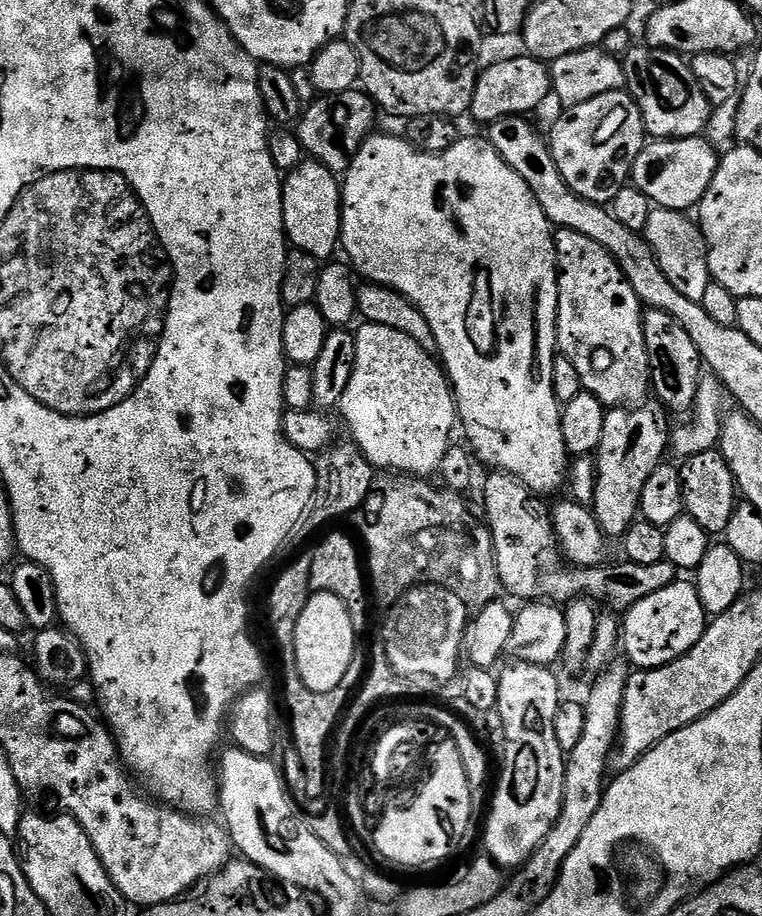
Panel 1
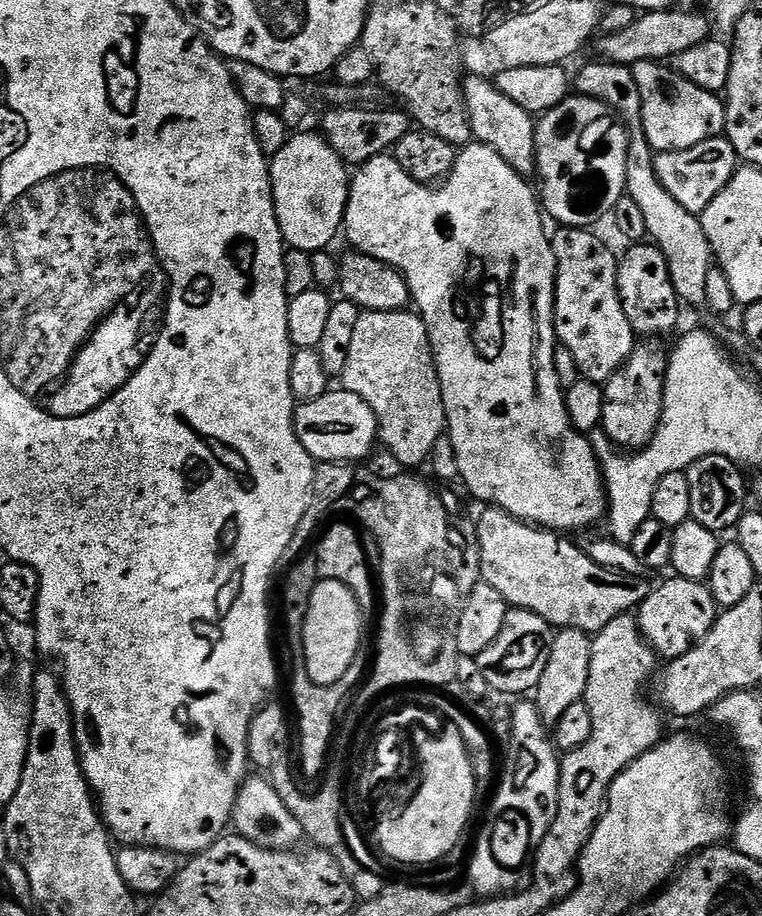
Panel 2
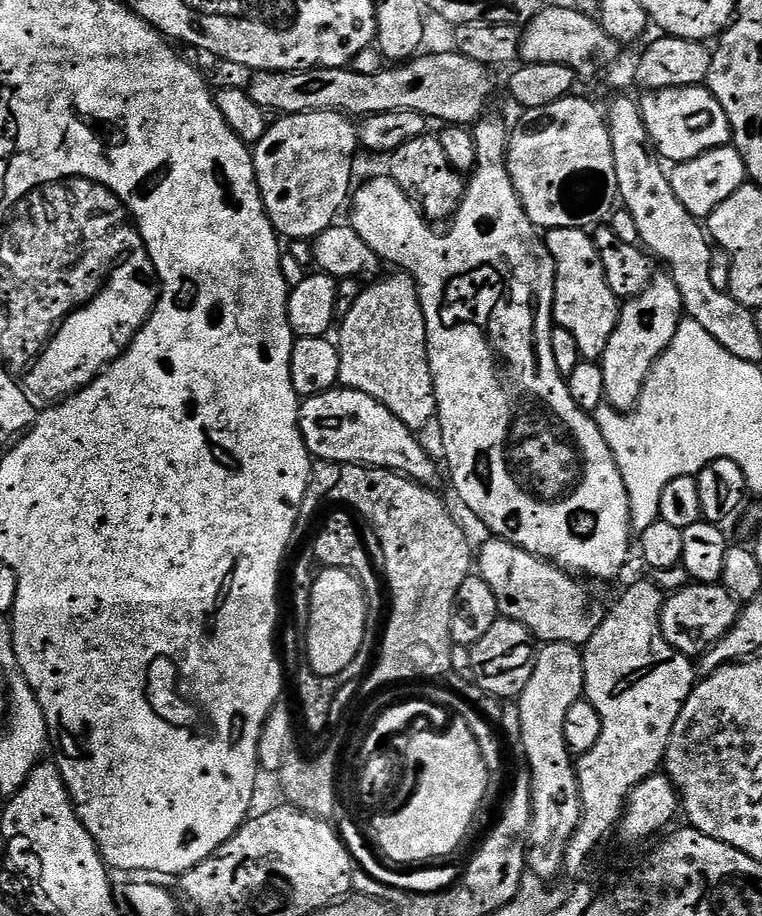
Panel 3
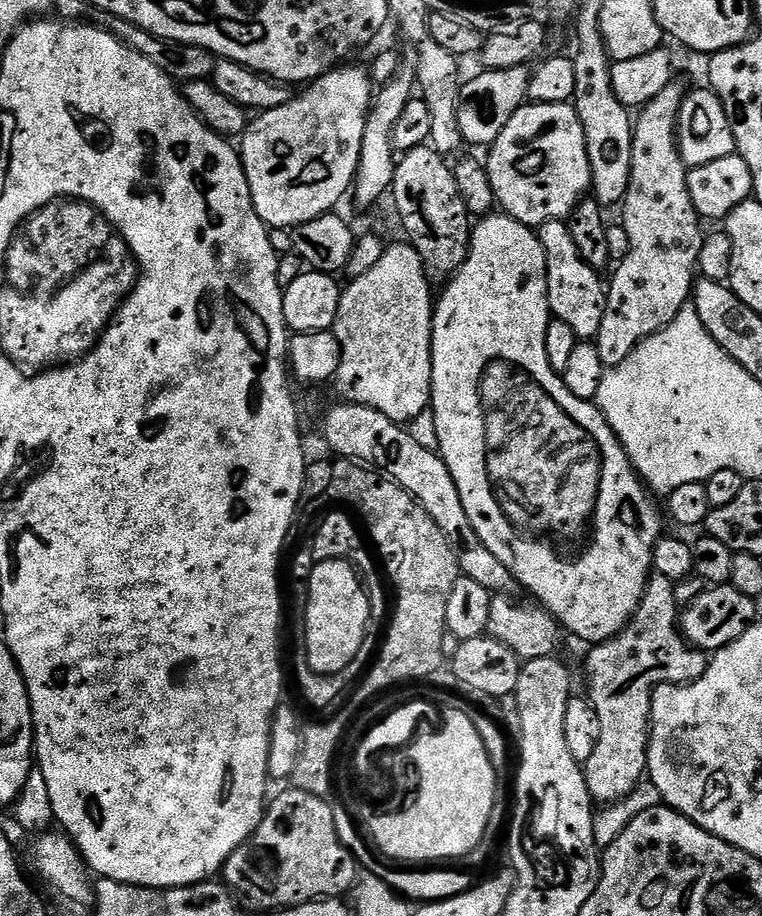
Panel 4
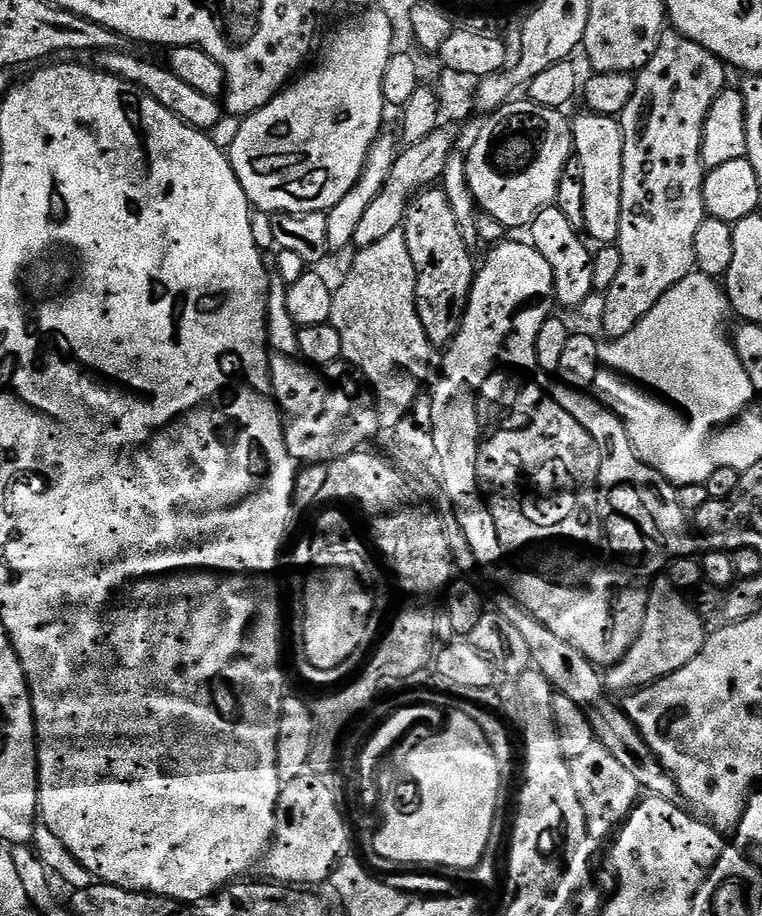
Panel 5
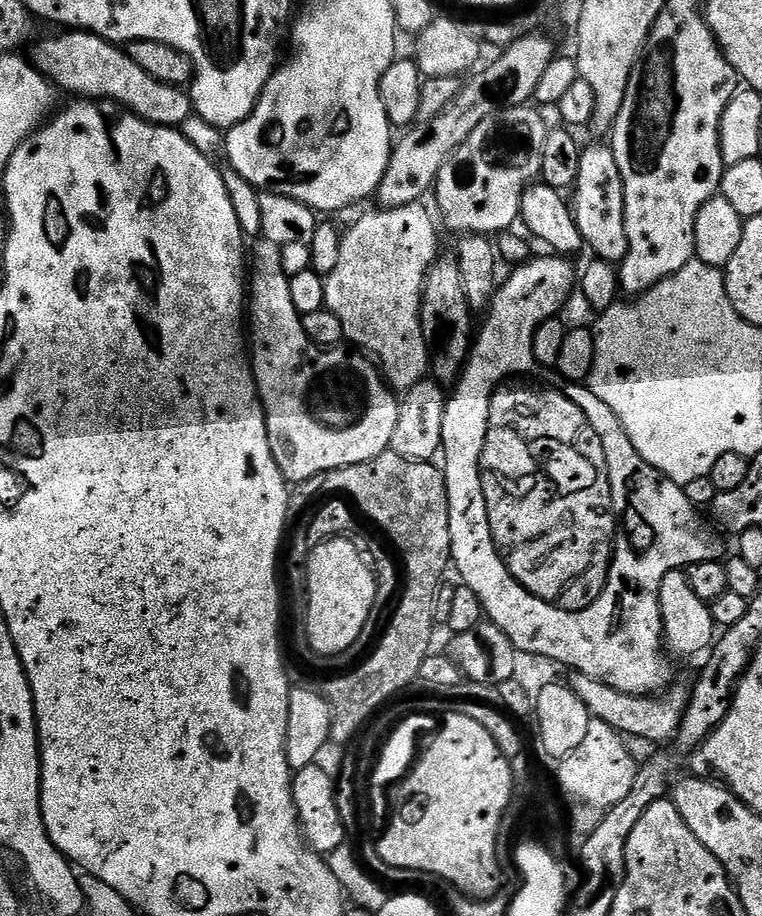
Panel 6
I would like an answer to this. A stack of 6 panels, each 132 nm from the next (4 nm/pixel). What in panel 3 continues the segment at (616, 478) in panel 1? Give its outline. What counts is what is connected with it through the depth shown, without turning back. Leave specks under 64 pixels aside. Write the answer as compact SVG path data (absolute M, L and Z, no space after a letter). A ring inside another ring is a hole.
M667 274L653 275L652 284L640 296L623 301L618 326L606 342L606 350L600 355L604 399L610 407L619 412L630 412L640 401L642 386L652 373L654 362L670 346L681 320L685 319L682 294Z

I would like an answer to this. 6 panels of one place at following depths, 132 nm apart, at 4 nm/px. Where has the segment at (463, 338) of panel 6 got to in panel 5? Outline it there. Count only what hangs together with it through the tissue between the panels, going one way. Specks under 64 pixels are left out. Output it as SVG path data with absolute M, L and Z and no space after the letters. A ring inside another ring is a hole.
M443 187L426 188L408 203L402 231L406 246L410 246L410 258L414 258L418 316L433 349L440 350L452 343L462 326L478 268L472 265L469 241L462 238Z

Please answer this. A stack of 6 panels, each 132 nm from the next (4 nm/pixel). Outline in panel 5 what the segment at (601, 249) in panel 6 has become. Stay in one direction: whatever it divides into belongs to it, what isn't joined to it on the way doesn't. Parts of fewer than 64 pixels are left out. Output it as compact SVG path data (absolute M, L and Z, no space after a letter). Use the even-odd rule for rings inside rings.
M585 111L584 116L572 120L572 143L586 181L586 226L583 231L593 236L600 246L612 246L620 239L622 226L622 158L624 139L620 121L614 116L599 116Z

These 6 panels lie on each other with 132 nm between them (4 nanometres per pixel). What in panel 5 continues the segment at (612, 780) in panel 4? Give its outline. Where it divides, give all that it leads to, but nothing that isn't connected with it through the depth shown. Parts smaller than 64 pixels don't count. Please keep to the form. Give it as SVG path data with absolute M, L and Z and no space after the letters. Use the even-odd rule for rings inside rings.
M666 574L657 576L650 585L646 618L638 638L626 655L607 669L609 693L631 694L674 674L674 670L682 670L682 666L686 666L686 662L690 662L690 658L697 656L704 648L704 624L705 617L696 613L689 597L674 586L672 579Z

